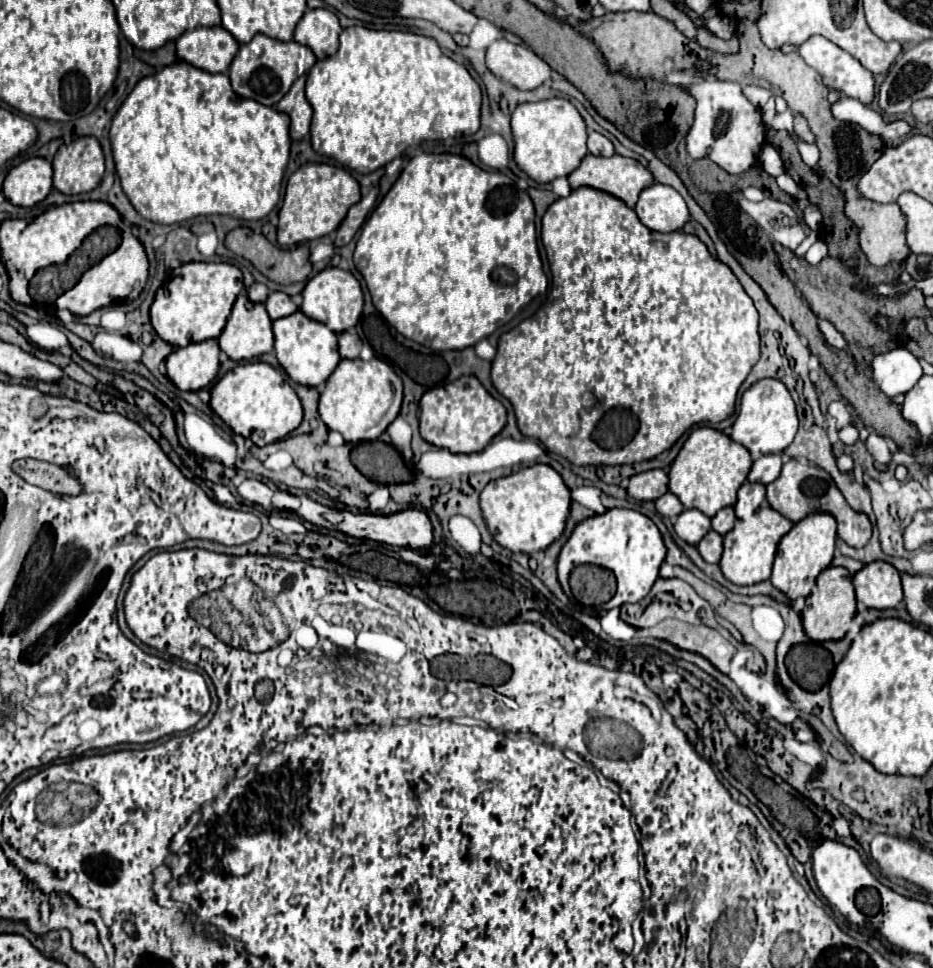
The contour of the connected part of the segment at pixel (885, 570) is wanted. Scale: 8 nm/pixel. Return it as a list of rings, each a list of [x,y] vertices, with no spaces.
[[[871,562],[853,576],[857,602],[867,608],[887,610],[903,604],[901,574],[887,562]]]

